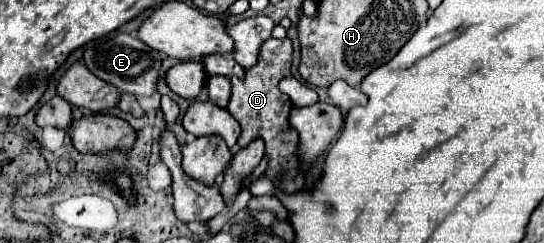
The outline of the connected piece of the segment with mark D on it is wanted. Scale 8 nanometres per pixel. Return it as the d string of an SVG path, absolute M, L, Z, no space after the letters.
M269 39L261 47L259 65L255 69L249 69L243 79L233 77L233 95L229 101L229 113L239 121L241 125L241 137L239 147L247 147L255 139L263 139L267 147L267 171L265 175L275 181L283 193L295 193L303 189L305 179L303 173L297 169L295 161L295 145L297 145L297 133L289 125L289 111L291 111L291 99L279 91L279 81L283 77L291 75L291 61L293 61L293 45L291 39Z

